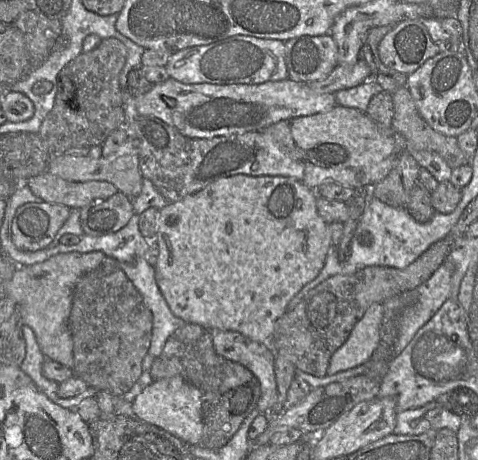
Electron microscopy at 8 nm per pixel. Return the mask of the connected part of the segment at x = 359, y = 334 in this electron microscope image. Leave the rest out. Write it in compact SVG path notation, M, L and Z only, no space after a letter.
M383 303L371 304L347 340L331 356L327 374L357 367L370 359L380 340Z

